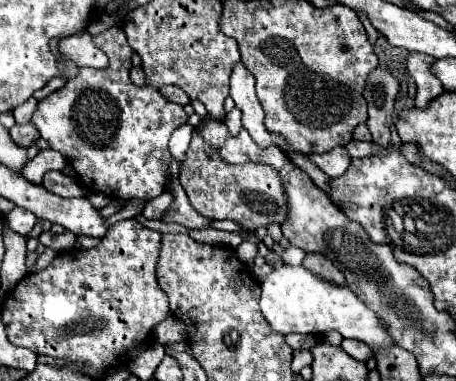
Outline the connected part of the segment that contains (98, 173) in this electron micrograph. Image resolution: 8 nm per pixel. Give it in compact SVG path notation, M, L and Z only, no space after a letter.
M107 29L95 35L93 39L95 45L107 53L109 67L81 69L77 77L65 83L63 89L39 101L31 123L49 143L49 149L59 151L69 161L69 165L75 169L75 175L85 189L101 191L109 197L125 199L125 201L129 199L149 201L167 189L165 183L167 183L169 159L171 159L167 143L171 133L183 123L187 123L187 113L183 111L181 105L163 99L163 95L155 87L151 85L137 87L131 83L129 69L131 69L133 49L125 39L123 29Z

